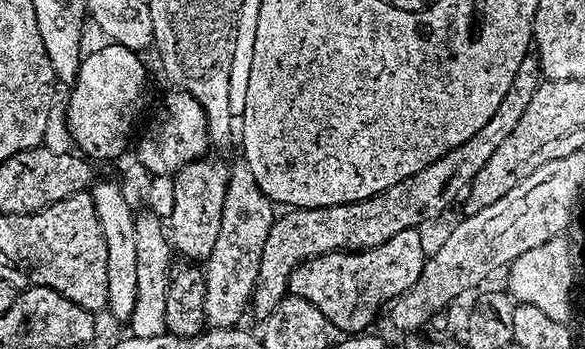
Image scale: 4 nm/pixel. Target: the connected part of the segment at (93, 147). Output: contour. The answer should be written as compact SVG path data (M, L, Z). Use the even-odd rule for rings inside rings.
M107 41L105 45L83 57L66 106L66 122L79 146L75 147L90 160L118 158L125 152L146 94L146 66L138 59L139 51L124 48L119 42Z

